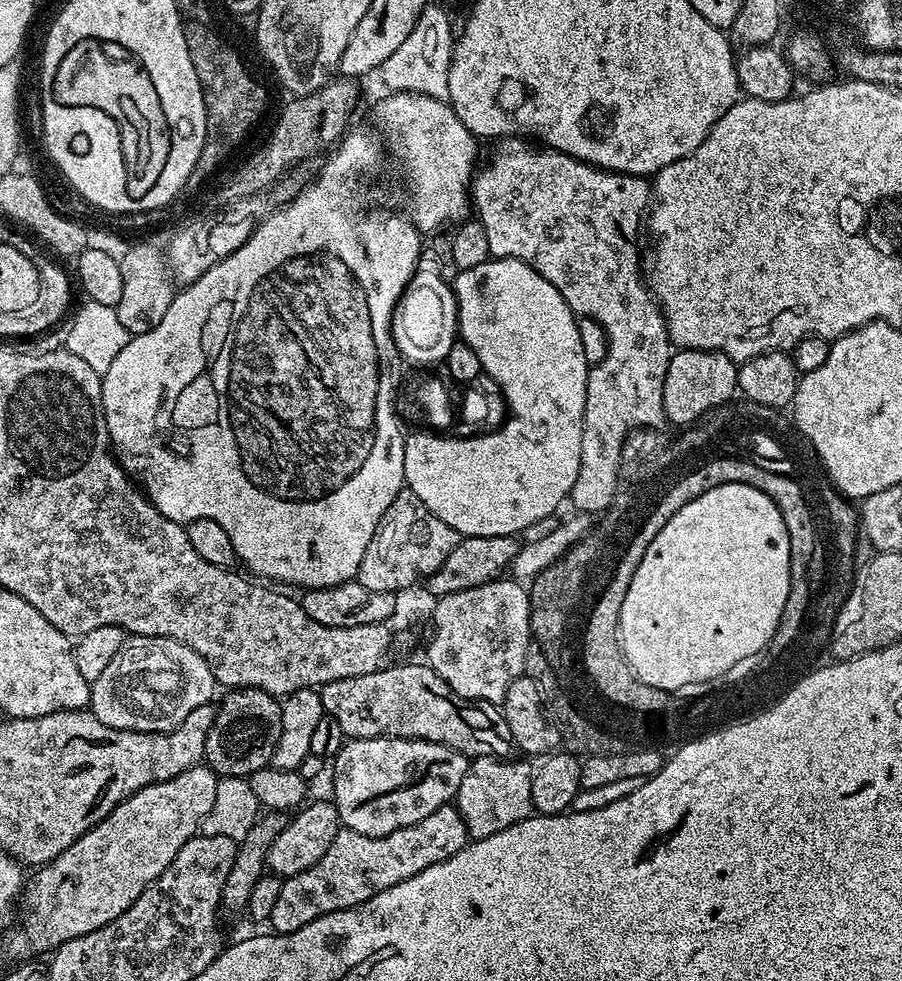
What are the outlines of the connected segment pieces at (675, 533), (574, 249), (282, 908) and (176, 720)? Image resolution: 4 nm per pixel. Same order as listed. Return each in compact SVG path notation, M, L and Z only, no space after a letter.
M723 484L714 490L710 490L706 494L702 494L698 498L694 498L694 502L690 502L686 506L682 506L682 510L678 510L678 514L674 514L674 518L670 518L670 522L666 522L666 526L662 526L662 530L658 530L658 534L654 538L654 542L650 542L650 546L646 546L646 554L642 554L642 562L638 562L638 570L634 570L634 578L630 582L630 590L626 590L626 603L624 613L620 615L620 630L625 635L626 656L632 660L632 664L636 668L640 668L640 676L646 676L651 680L659 680L661 684L666 686L675 686L681 684L682 678L703 678L703 676L712 676L714 670L722 670L728 668L728 660L736 660L737 652L751 652L752 644L759 644L760 636L768 637L770 630L766 630L766 626L770 626L772 622L772 612L778 610L779 606L784 602L784 591L786 590L786 580L790 577L790 534L786 530L786 522L782 522L782 514L778 514L778 506L774 506L774 502L762 490L758 490L754 486L746 486L745 484Z
M500 138L495 141L496 149L488 156L488 161L481 163L477 167L472 177L472 187L470 189L470 200L474 205L475 215L482 222L482 226L486 226L486 235L488 244L490 246L490 257L497 260L521 260L523 264L531 266L538 274L542 274L542 278L546 278L546 282L550 282L550 286L554 286L558 290L558 294L562 294L562 298L570 306L570 310L575 312L577 317L585 316L594 322L598 322L602 326L602 330L608 335L608 349L606 350L606 358L602 362L591 365L588 369L588 381L586 382L586 406L584 407L584 421L582 422L582 447L584 448L584 459L580 461L578 466L578 478L574 478L574 486L572 487L572 494L570 497L570 504L573 504L575 511L580 514L596 514L603 513L612 504L614 497L618 493L618 489L622 484L622 472L616 469L616 452L620 452L620 436L624 436L624 428L628 428L628 424L666 424L664 419L664 407L662 406L662 386L666 386L666 369L670 367L670 358L674 351L672 340L668 337L668 327L664 321L664 314L660 310L660 305L656 303L651 291L646 287L645 277L642 275L642 268L640 272L640 228L642 232L642 225L646 220L646 213L650 208L650 201L653 199L654 192L650 187L649 181L642 176L631 176L630 174L622 174L621 172L608 172L605 168L595 168L593 164L582 162L578 158L574 158L570 154L562 154L558 150L547 146L533 146L527 139L524 138Z
M452 804L442 805L430 818L414 822L414 826L385 836L358 834L342 826L334 834L334 842L330 842L326 854L310 870L302 870L302 874L294 874L281 883L278 903L272 911L271 931L279 934L302 930L302 926L326 914L358 906L374 898L374 894L382 894L382 890L390 890L390 886L422 874L426 866L438 866L438 862L454 858L469 842L466 822L462 822L462 814Z
M125 635L122 646L118 646L118 654L114 654L114 658L110 661L110 666L106 666L106 670L102 670L102 674L98 674L96 680L91 681L91 703L90 711L102 722L106 722L106 726L114 726L118 730L134 730L135 732L168 732L171 728L176 728L182 722L182 718L186 718L186 714L190 714L190 710L194 710L197 706L209 703L213 699L212 695L218 691L218 685L214 674L210 670L208 663L200 657L194 650L190 650L190 646L186 646L177 640L170 638L162 638L161 636L133 636Z

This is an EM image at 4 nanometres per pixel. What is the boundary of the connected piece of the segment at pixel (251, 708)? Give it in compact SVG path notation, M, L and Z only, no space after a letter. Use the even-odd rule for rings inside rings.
M233 688L224 701L219 701L216 717L206 738L204 760L220 776L243 776L269 767L272 752L282 734L281 701L257 688Z

